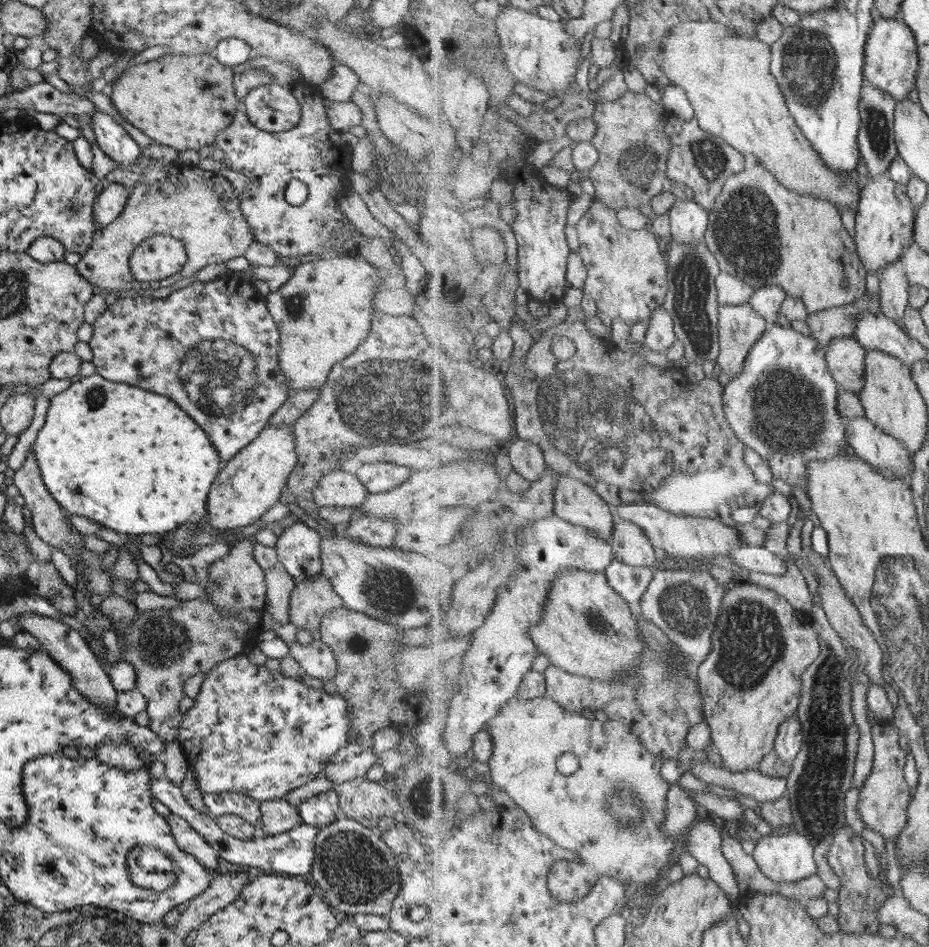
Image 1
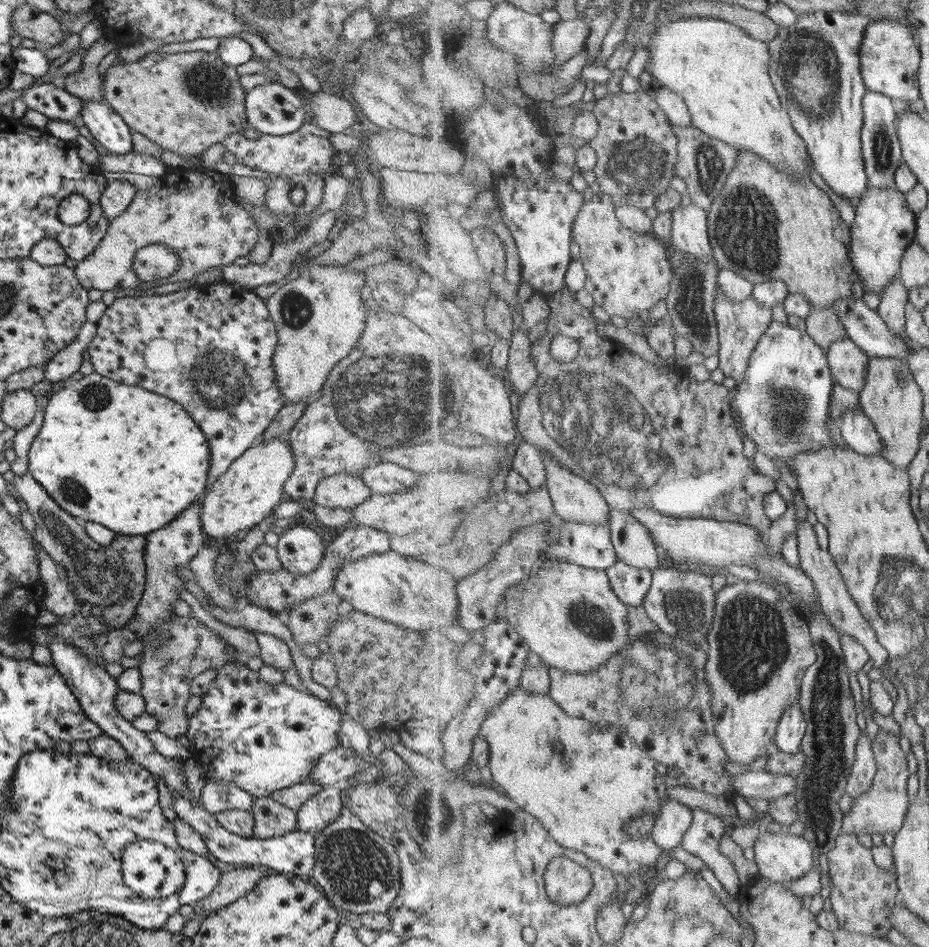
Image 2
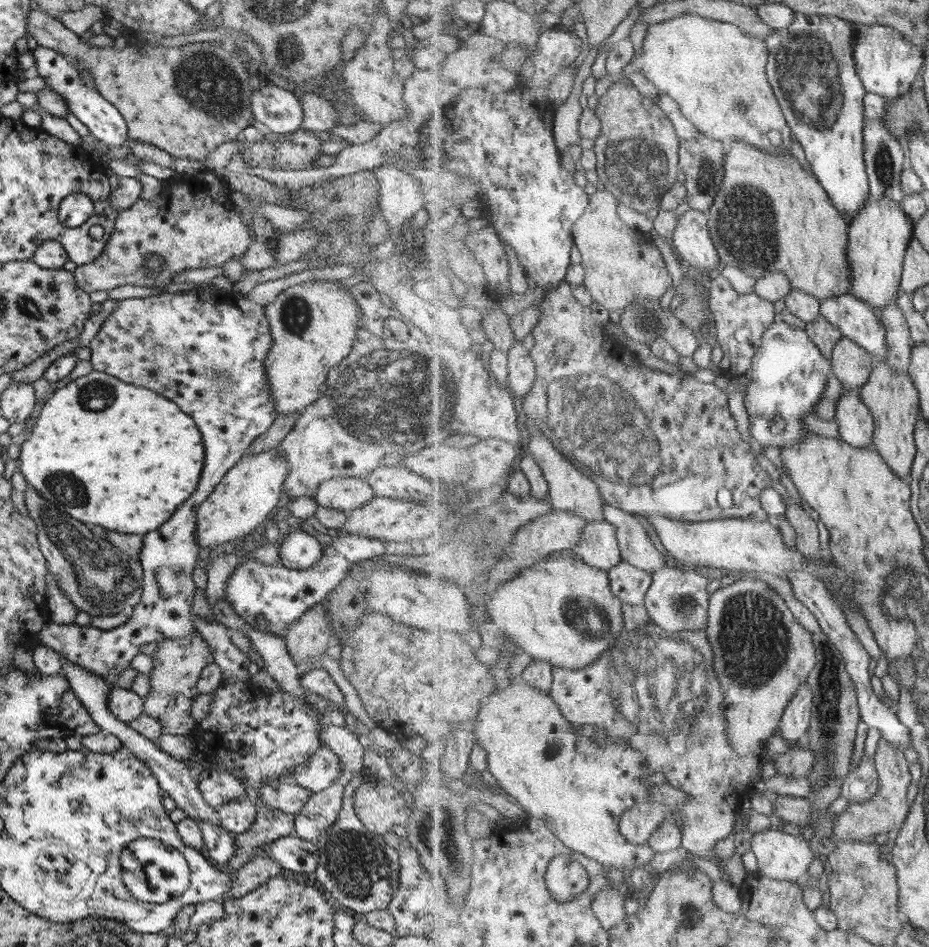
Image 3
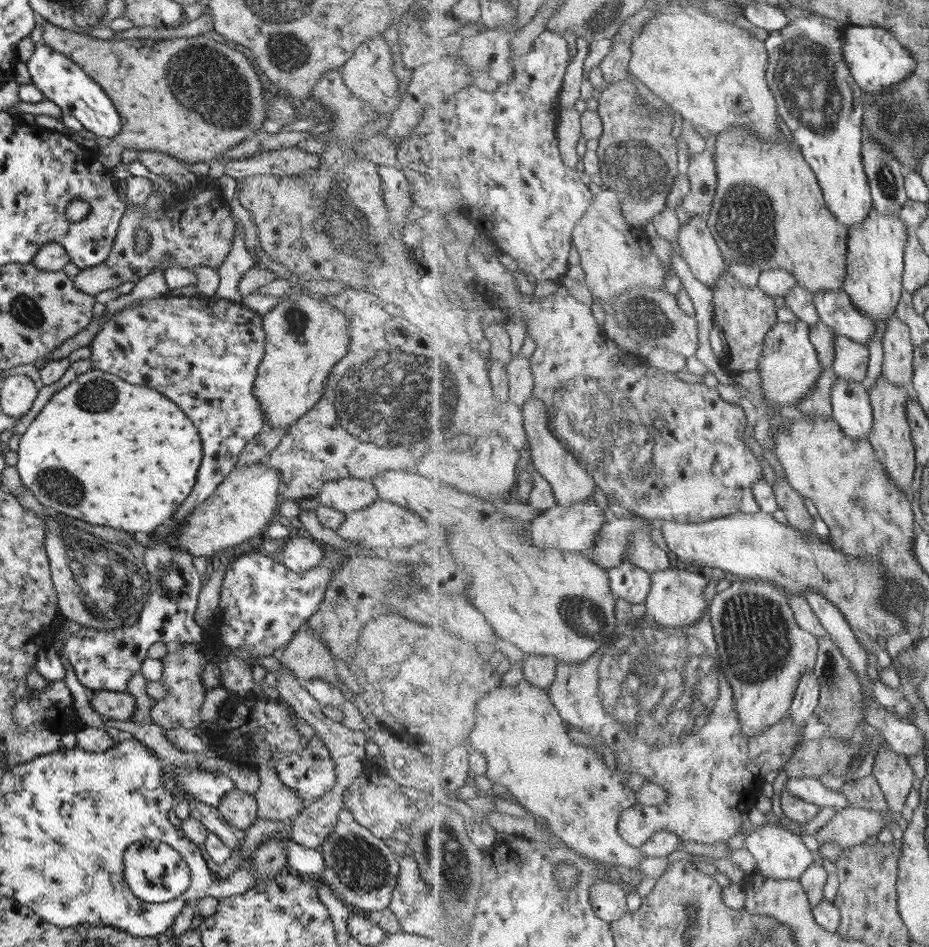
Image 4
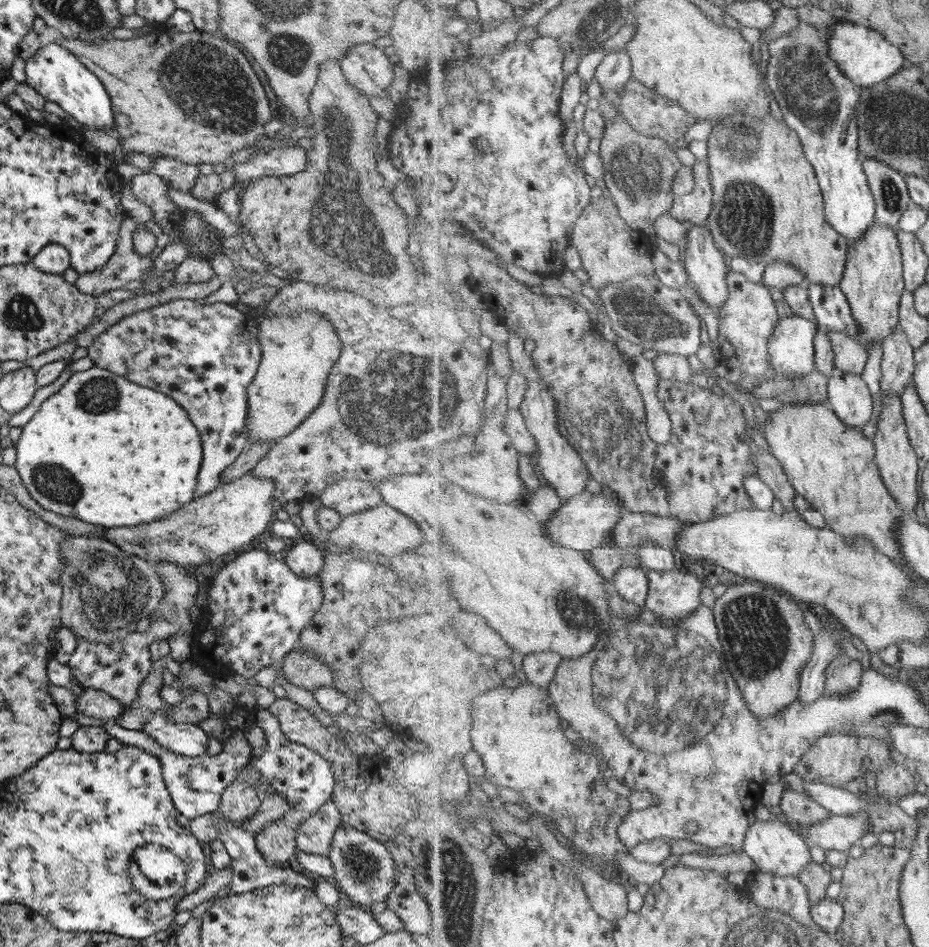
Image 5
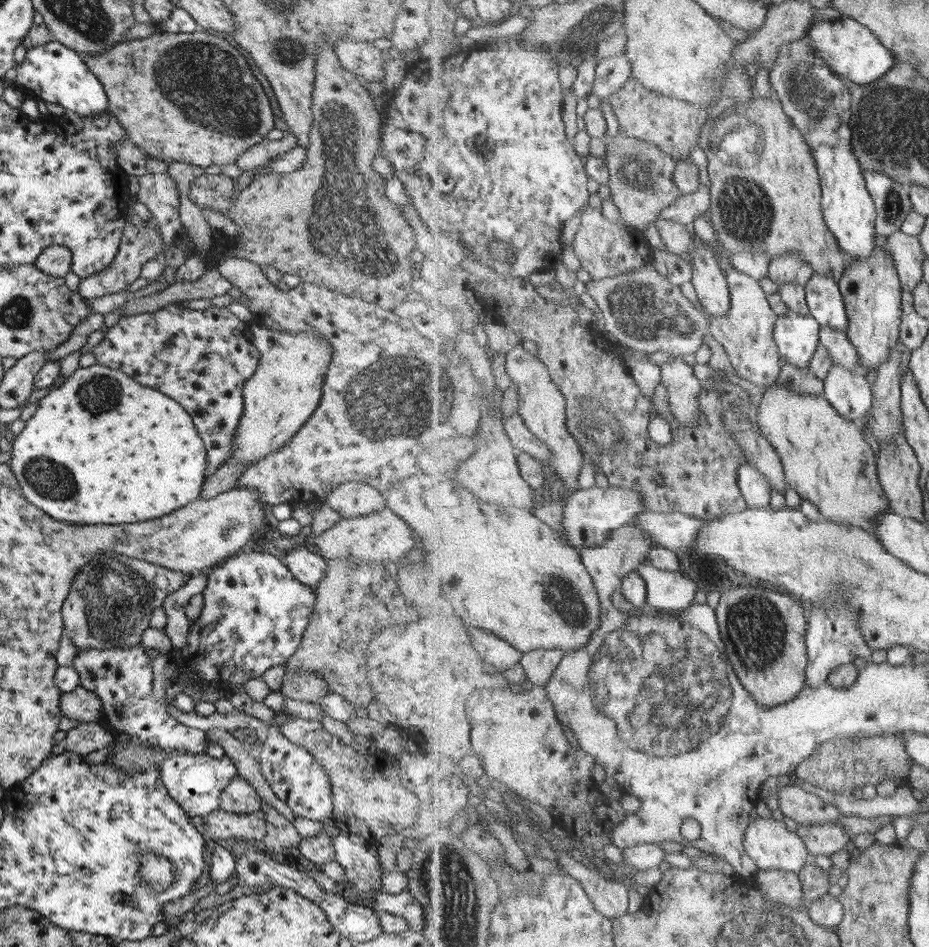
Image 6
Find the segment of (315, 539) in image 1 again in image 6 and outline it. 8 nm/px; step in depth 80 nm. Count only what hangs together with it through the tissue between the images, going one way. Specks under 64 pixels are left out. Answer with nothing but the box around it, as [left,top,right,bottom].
[281,547,326,590]

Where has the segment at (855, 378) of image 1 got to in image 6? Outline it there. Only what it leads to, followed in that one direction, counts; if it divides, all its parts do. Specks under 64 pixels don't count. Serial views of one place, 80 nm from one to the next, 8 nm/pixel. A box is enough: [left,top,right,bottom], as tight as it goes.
[820,325,859,370]

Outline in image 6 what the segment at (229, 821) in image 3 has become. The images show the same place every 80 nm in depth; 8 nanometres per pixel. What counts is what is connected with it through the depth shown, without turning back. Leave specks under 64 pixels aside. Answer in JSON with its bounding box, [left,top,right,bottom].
[218,775,261,814]

